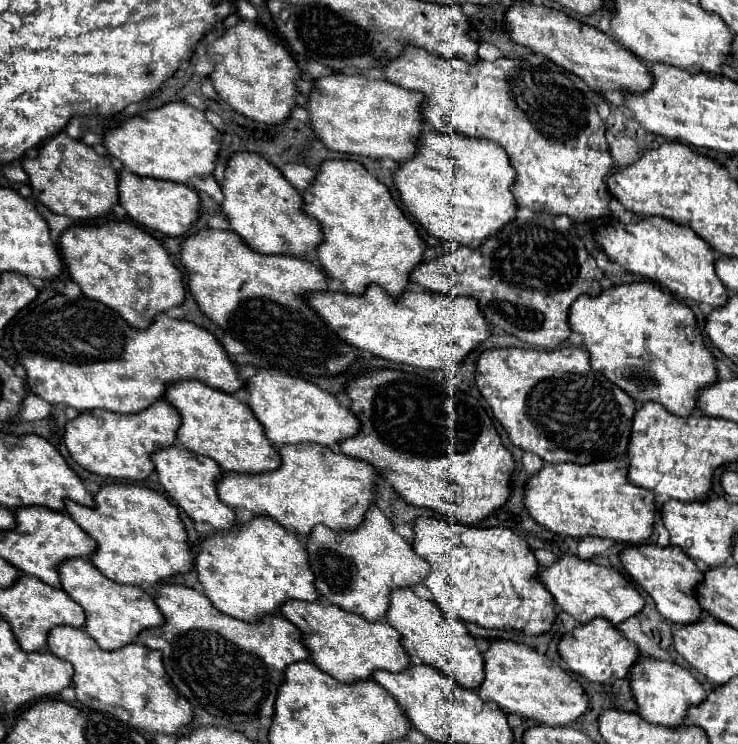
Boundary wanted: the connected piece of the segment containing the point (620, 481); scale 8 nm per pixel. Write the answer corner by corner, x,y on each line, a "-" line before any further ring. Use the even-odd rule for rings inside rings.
611,459
589,465
547,463
525,489
525,507
531,517
563,537
601,537
615,543
641,545
653,533
655,493
627,481
629,461

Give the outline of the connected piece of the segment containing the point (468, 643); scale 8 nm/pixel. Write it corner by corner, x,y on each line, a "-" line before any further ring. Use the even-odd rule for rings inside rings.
395,589
391,593
391,603
389,603
389,611
385,619
389,625
393,625
401,633
403,637
401,643
405,651
413,657
413,661
419,661
419,663
435,667
437,671
443,671
463,689
479,689
485,677
485,671
483,671
485,661
463,621
455,617
445,619
441,609
433,601
417,597
413,589

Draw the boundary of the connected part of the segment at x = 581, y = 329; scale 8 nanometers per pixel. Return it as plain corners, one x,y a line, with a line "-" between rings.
649,281
611,287
597,297
581,295
571,305
569,325
573,331
583,335
583,347
591,355
591,367
609,377
609,381
619,385
637,403
659,401
671,413
687,417
697,409
697,393
719,379
715,357
705,347
705,339
697,325
695,313
677,297

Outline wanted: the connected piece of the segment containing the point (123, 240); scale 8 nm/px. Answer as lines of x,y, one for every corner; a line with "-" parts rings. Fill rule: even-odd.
129,223
73,225
63,231
61,255
73,281
91,297
115,311
135,329
147,329
159,313
179,307
185,299
183,271
171,263
163,245
143,229

